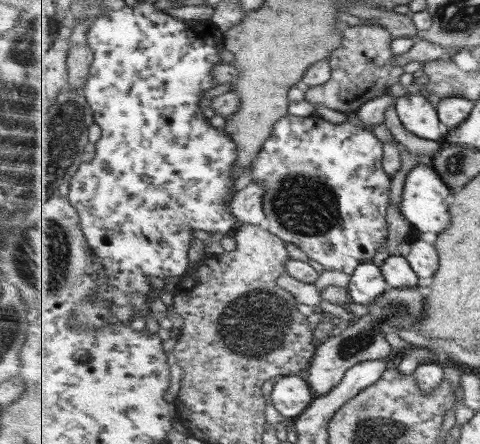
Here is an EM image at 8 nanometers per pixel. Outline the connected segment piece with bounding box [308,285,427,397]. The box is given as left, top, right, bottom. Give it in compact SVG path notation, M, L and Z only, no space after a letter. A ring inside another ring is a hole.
M418 285L411 288L390 288L368 304L369 313L355 318L340 335L319 344L319 349L308 368L308 383L313 388L315 397L331 392L332 388L342 382L346 372L359 362L390 359L394 351L387 342L387 332L391 334L399 328L413 329L417 332L415 326L418 326L426 315L426 293L427 290Z

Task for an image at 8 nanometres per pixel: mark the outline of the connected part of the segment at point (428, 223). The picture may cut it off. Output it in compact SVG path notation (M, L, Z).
M430 162L420 163L407 175L400 211L418 231L439 235L451 226L452 212L449 203L453 195L450 185L442 179Z

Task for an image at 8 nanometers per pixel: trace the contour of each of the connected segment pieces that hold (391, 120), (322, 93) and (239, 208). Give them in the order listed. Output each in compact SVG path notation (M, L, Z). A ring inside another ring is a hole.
M389 108L385 114L384 125L387 126L393 138L403 144L407 150L412 153L427 156L430 161L442 149L444 143L440 141L430 141L424 138L419 138L414 132L407 130L407 127L402 124L396 108Z
M370 24L345 26L345 29L343 29L343 26L339 27L338 25L337 32L341 32L343 41L341 41L339 49L335 49L327 58L332 68L332 77L325 84L304 87L305 98L315 105L322 105L344 114L357 113L363 106L363 102L385 95L387 87L398 83L401 74L405 70L400 64L394 64L395 56L391 50L391 44L394 40L393 36L391 36L392 30L389 27L385 28L383 25Z
M252 181L244 189L235 193L230 211L238 218L240 224L266 225L263 195L264 188L258 182Z

